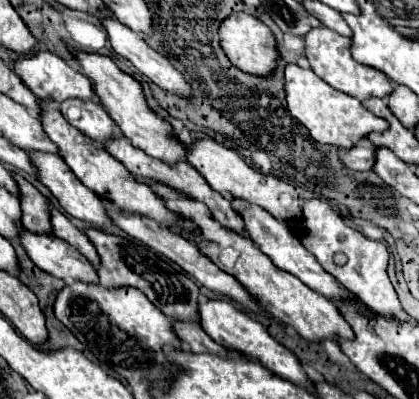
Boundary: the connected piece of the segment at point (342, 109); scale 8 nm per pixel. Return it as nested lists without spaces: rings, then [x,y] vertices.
[[[290,63],[284,71],[284,79],[286,79],[288,109],[292,117],[296,117],[302,125],[306,125],[312,139],[318,143],[334,145],[340,149],[352,149],[368,133],[384,132],[389,127],[387,121],[382,121],[380,117],[376,119],[356,97],[350,97],[346,93],[332,89],[328,83],[318,79],[316,73],[310,69],[302,69]]]

